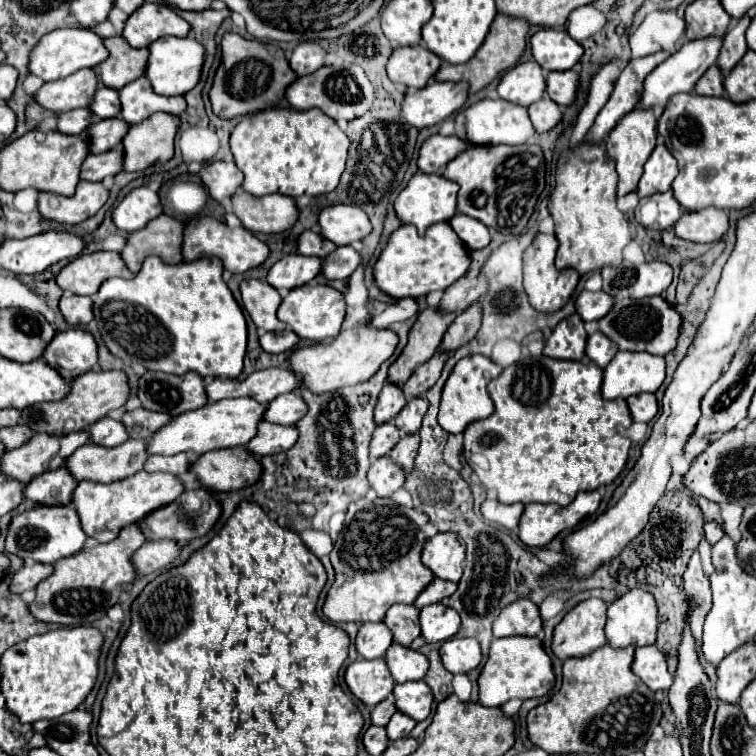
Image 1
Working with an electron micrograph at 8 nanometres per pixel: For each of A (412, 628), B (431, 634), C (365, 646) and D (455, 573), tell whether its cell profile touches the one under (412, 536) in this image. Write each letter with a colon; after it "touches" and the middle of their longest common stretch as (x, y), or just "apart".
A: touches (400, 603)
B: touches (429, 604)
C: touches (370, 622)
D: touches (430, 569)

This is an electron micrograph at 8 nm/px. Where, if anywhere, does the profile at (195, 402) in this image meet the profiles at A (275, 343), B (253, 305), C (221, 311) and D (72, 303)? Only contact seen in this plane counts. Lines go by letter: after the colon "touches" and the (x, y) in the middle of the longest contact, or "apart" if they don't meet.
A: apart
B: apart
C: touches (173, 373)
D: apart

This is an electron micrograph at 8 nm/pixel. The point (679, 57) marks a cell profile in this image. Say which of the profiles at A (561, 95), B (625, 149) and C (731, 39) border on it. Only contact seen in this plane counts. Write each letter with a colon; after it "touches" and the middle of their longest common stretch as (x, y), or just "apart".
A: apart
B: touches (649, 107)
C: touches (720, 49)

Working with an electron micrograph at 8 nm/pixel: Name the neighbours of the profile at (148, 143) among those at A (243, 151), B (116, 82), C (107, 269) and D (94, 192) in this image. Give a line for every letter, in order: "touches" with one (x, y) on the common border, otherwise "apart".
A: apart
B: apart
C: apart
D: apart

